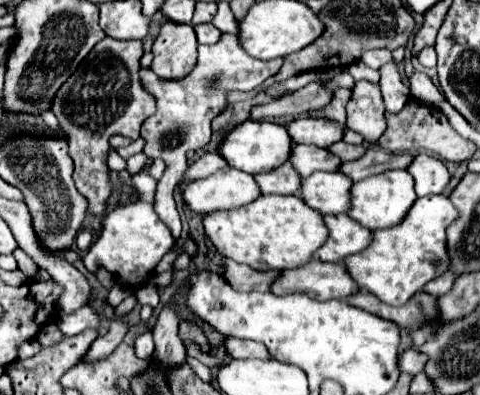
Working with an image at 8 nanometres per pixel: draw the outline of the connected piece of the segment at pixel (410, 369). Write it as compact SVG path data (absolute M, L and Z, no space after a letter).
M407 349L407 351L401 353L399 359L397 359L399 371L401 371L401 373L409 373L409 375L419 373L419 371L423 369L423 365L425 365L425 355L417 353L415 349Z

